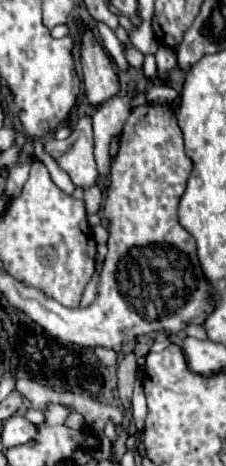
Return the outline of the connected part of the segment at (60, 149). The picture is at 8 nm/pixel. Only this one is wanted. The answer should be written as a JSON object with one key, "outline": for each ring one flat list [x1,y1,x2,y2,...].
{"outline":[[79,119,75,131,63,139,51,139,45,143,45,153,49,153,57,165,71,177,75,187,87,189,97,183,97,167,93,159,93,129,91,119]]}

